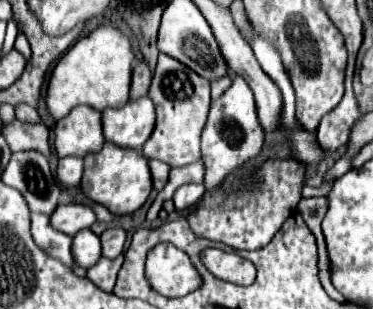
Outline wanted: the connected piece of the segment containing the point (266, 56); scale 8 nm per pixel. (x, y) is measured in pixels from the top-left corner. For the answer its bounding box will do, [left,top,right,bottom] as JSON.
[248,21,294,131]

